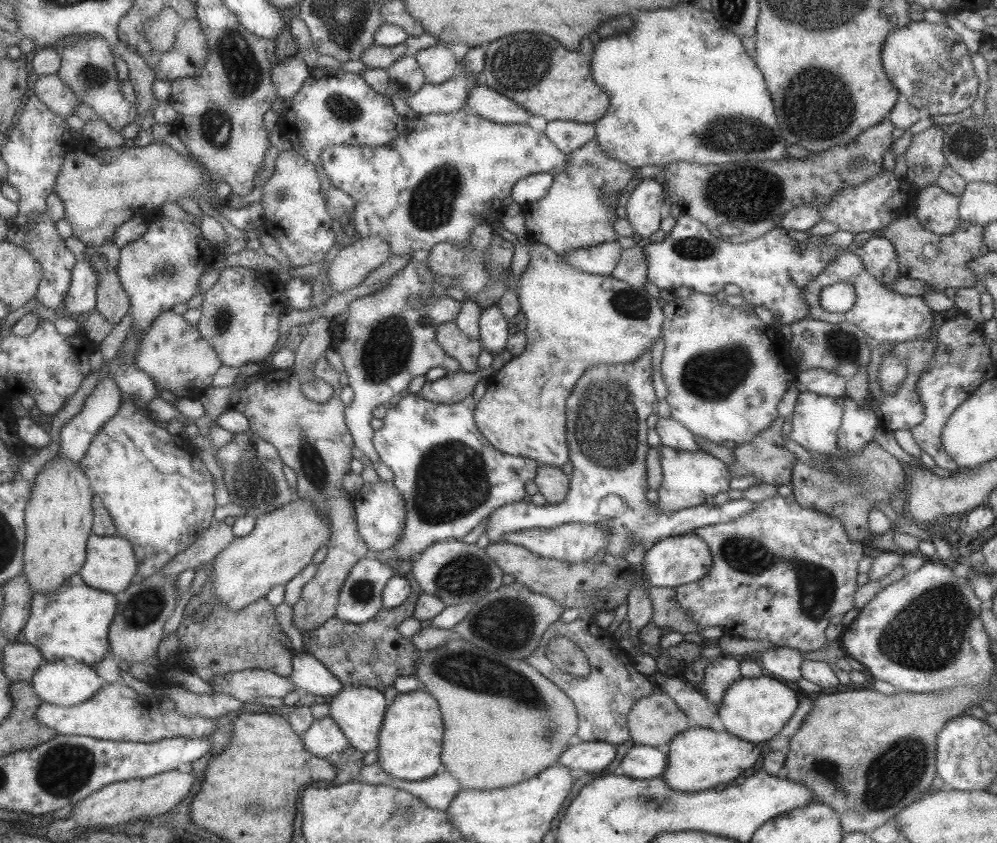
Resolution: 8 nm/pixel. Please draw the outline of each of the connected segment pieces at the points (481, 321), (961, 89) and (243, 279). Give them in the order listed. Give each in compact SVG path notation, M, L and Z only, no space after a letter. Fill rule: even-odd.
M496 305L482 309L478 318L479 340L482 350L495 355L506 348L510 323L501 315Z
M925 20L911 21L903 28L891 30L881 46L881 65L900 98L927 116L961 114L961 111L968 108L977 98L978 78L971 64L970 53L959 36L943 24L928 23Z
M225 267L219 272L216 282L203 294L204 296L202 297L202 303L199 307L199 310L201 310L201 314L196 327L199 331L199 335L201 335L213 347L217 358L220 360L220 363L223 366L237 368L237 366L241 366L242 364L245 364L247 362L260 363L264 360L265 357L269 356L269 353L271 352L271 350L273 350L273 346L275 346L275 342L277 342L277 340L280 340L279 332L277 332L277 330L279 330L279 316L284 313L284 308L287 306L283 296L284 285L285 282L280 281L276 277L276 273L272 271L260 272L254 271L252 268Z

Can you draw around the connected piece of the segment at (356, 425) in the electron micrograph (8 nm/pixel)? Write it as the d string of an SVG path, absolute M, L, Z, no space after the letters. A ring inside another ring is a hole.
M411 260L403 268L379 284L379 291L371 295L364 295L351 301L345 311L334 315L330 321L330 347L339 354L344 372L347 373L347 386L353 390L353 400L344 406L344 421L349 434L352 436L355 448L368 458L371 463L379 462L379 457L373 447L373 428L369 420L373 418L371 412L376 406L388 405L388 400L395 394L406 393L407 385L417 376L425 375L431 368L445 368L449 373L457 372L460 366L455 359L447 356L435 340L435 330L443 322L454 321L460 311L461 303L445 296L435 296L431 292L433 283L432 272L425 262ZM407 298L419 298L421 305L411 307Z

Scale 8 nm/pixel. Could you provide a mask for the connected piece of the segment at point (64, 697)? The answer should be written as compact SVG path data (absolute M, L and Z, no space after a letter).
M69 660L44 662L35 669L30 683L41 702L60 707L92 698L106 684L92 665Z

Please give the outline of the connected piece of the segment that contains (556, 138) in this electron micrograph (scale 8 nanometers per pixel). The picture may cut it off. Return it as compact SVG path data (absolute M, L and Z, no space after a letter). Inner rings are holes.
M553 120L545 126L544 136L559 148L563 155L567 155L595 137L595 126L593 123Z

